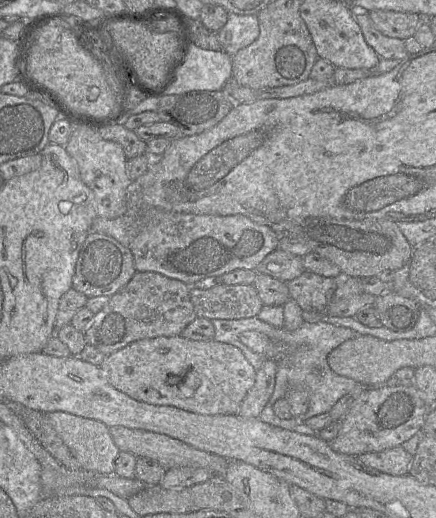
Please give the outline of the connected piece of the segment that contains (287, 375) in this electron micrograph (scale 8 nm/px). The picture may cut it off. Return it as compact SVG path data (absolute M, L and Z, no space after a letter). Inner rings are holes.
M257 317L243 319L214 319L214 341L235 345L239 334L244 331L257 331L266 335L271 341L283 346L283 356L277 360L277 372L273 393L259 415L259 419L271 426L294 431L295 426L304 423L307 419L322 413L328 413L333 405L344 395L352 391L356 382L351 378L337 375L328 365L327 356L344 341L358 335L350 328L336 326L325 320L318 322L303 322L302 325L289 331L285 328L276 328L265 323ZM297 384L305 384L310 388L310 397L307 412L301 417L291 419L280 419L273 411L274 403L283 399L288 389Z

